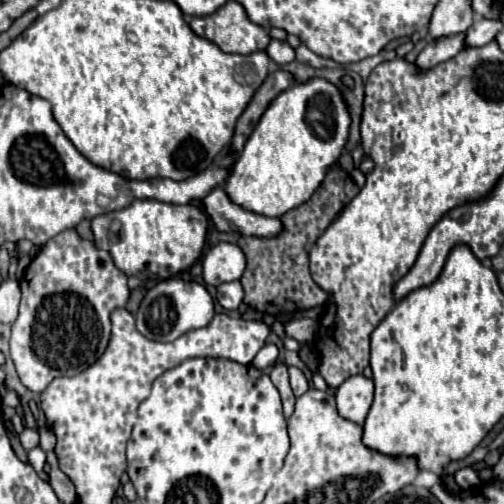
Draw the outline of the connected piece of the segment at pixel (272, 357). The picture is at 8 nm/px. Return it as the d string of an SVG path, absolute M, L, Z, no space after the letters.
M266 344L266 346L256 354L254 360L252 360L252 366L264 370L264 368L272 366L276 360L278 360L278 348L276 348L274 344Z

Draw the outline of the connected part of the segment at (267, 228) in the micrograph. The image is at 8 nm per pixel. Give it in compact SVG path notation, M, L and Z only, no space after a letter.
M214 188L206 198L202 198L202 206L218 232L238 232L244 236L276 236L282 230L278 218L268 218L244 210L228 198L224 188Z

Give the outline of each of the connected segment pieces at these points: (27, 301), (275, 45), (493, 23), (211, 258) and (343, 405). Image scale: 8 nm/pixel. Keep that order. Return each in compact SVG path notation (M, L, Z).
M74 230L46 242L20 280L20 316L10 338L10 356L28 390L42 392L54 378L80 374L104 354L110 342L110 314L126 308L130 298L126 282L128 276L114 266L110 254L78 238Z
M270 40L266 52L276 64L288 64L294 60L294 48L282 40Z
M476 20L470 30L466 30L466 48L470 46L484 46L500 32L500 20Z
M218 242L202 256L202 278L206 284L220 286L222 282L240 280L246 268L246 258L236 244Z
M364 374L350 376L336 388L338 414L356 424L364 424L366 414L372 406L372 398L374 398L374 380L366 378Z

